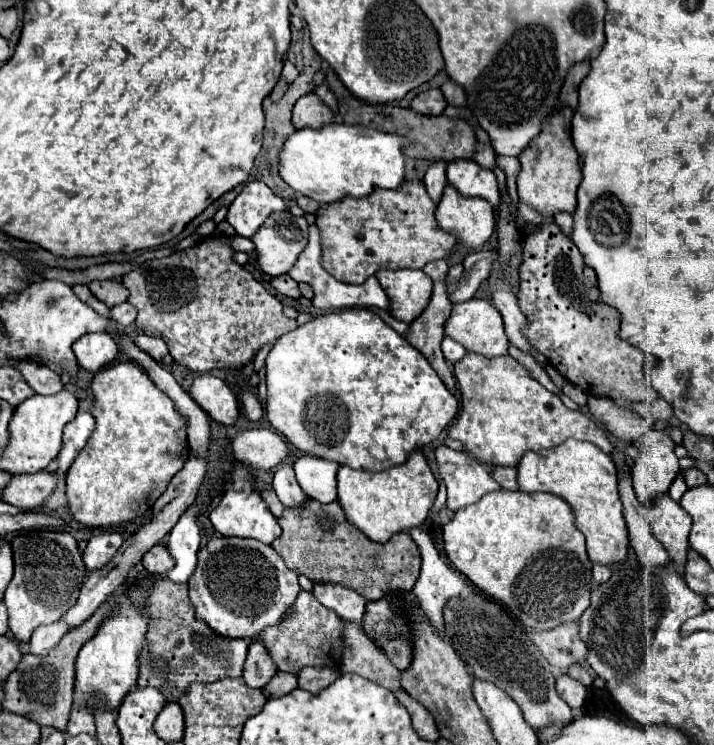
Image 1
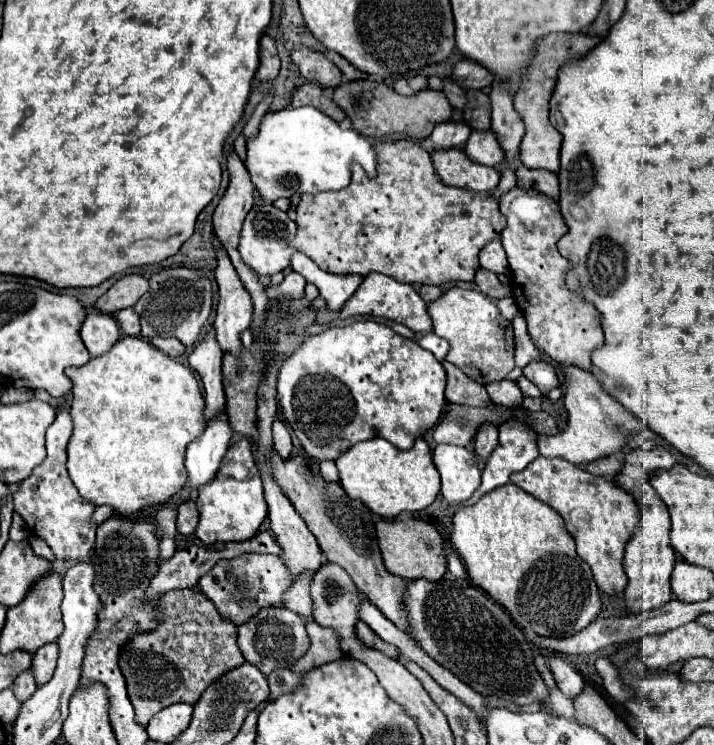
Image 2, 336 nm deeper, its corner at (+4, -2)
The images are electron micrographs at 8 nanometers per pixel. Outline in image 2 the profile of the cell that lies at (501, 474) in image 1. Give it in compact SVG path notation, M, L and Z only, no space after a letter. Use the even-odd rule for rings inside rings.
M484 422L482 428L476 432L476 438L474 438L476 458L480 458L482 462L488 462L488 458L496 446L498 446L498 428L494 424Z

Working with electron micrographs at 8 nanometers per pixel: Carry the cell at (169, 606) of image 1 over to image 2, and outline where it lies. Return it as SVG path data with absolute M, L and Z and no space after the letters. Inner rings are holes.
M192 588L166 592L158 598L154 616L156 628L134 632L124 642L118 660L128 698L136 710L136 722L144 726L156 712L170 704L186 702L194 706L214 680L244 664L244 656L236 644L236 626L224 622L202 592Z

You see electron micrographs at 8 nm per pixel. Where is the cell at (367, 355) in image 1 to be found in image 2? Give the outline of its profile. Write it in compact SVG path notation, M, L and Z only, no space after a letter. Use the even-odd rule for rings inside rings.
M360 320L344 328L328 328L322 334L308 336L278 370L278 402L282 416L306 454L318 462L336 460L354 444L372 438L384 438L398 450L412 448L418 436L424 436L440 422L446 406L444 388L446 372L432 352L374 320Z

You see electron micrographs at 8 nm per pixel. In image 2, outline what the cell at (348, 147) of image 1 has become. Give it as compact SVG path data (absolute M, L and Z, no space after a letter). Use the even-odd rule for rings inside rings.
M312 106L304 108L284 108L280 112L268 112L262 118L258 136L246 144L246 168L252 176L252 182L258 190L258 194L264 200L278 200L278 198L290 198L296 194L318 194L328 190L342 190L350 184L352 164L360 164L368 178L376 176L376 150L374 146L360 134L356 134L352 128L344 130L334 122L332 118L324 116L320 110Z

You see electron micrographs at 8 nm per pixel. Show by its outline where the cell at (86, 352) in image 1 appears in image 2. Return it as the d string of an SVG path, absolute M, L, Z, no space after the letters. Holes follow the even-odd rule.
M88 314L80 336L92 358L104 356L118 342L118 324L108 314Z

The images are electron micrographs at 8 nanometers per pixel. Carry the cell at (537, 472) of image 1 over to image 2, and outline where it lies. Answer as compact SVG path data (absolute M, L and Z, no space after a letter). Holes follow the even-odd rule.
M538 456L524 470L514 472L510 482L552 506L566 522L568 532L576 540L578 556L592 568L598 588L606 594L620 594L626 588L626 574L622 566L624 546L632 532L636 530L640 516L638 506L632 496L620 490L614 482L590 474L578 464L568 462L566 458L544 458Z

